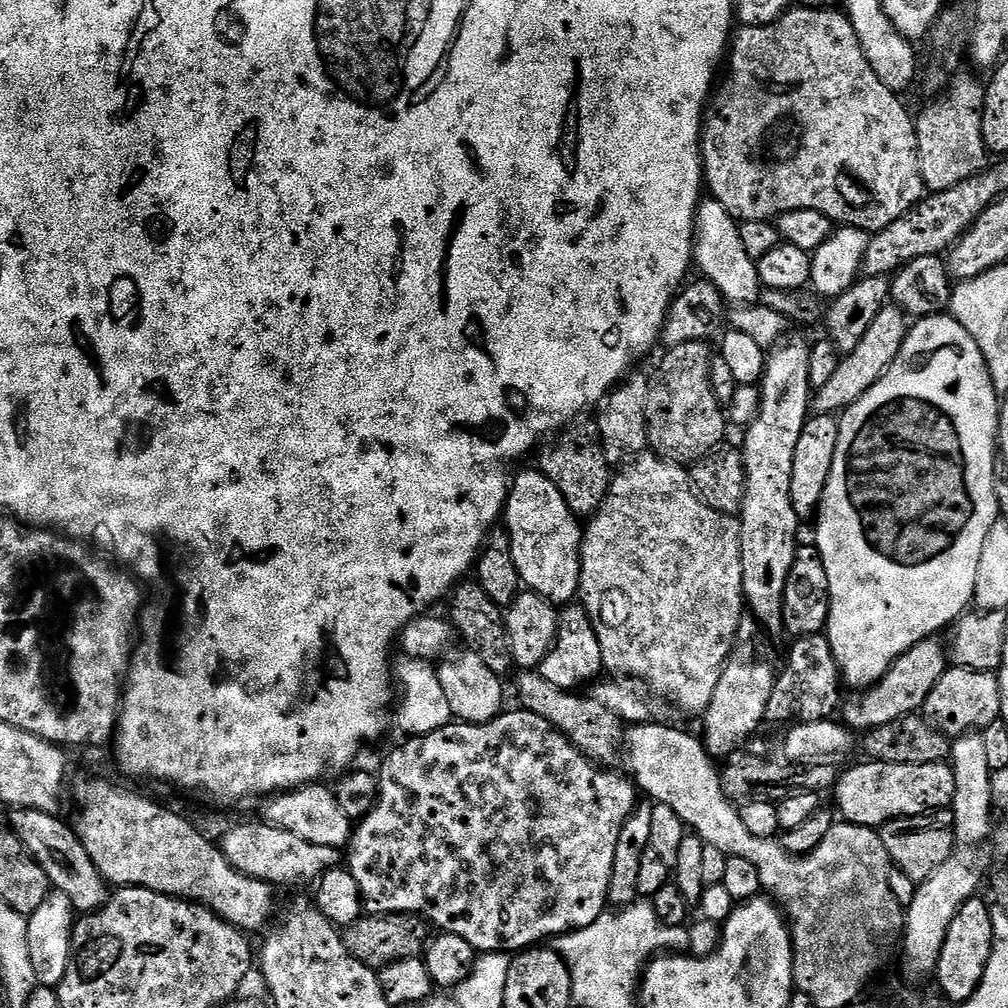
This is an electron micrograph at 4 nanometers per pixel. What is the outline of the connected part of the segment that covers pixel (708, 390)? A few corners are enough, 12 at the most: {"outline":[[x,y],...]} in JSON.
{"outline":[[703,340],[650,376],[648,448],[691,466],[725,443]]}

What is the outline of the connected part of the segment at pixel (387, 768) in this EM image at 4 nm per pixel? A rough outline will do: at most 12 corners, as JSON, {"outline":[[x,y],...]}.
{"outline":[[523,710],[405,739],[365,913],[516,954],[610,904],[638,789]]}

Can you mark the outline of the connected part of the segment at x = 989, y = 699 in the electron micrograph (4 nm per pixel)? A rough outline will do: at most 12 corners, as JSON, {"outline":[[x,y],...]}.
{"outline":[[949,667],[922,709],[949,738],[1000,716],[989,673]]}

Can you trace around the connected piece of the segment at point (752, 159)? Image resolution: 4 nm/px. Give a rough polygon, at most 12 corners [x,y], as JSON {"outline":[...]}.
{"outline":[[843,11],[741,27],[702,127],[737,222],[881,232],[913,113]]}

